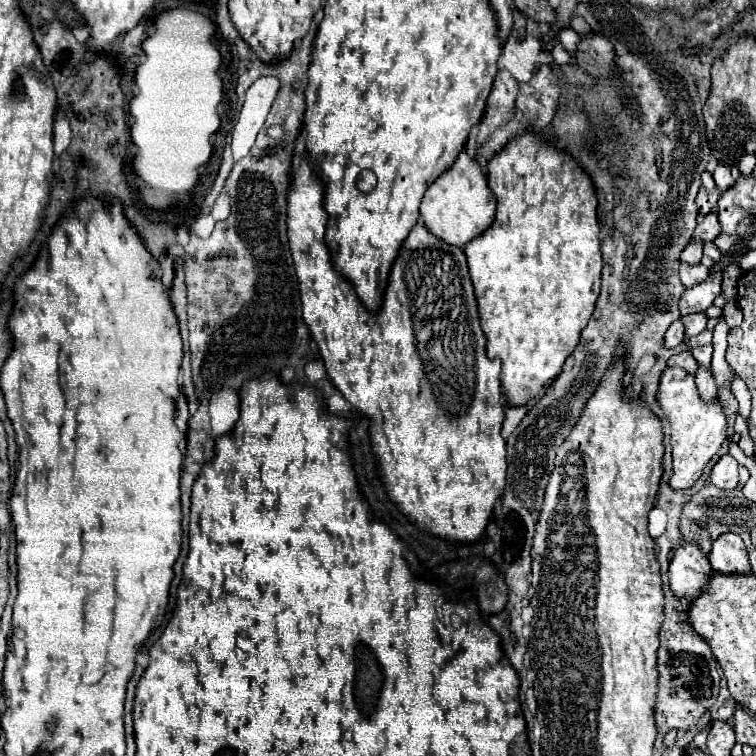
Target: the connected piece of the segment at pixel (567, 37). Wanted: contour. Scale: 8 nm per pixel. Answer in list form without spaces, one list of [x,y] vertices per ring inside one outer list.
[[[565,27],[565,29],[561,29],[561,31],[557,31],[557,39],[563,43],[563,47],[569,51],[569,53],[573,53],[573,49],[575,49],[575,45],[577,45],[577,33],[571,29],[571,27]]]

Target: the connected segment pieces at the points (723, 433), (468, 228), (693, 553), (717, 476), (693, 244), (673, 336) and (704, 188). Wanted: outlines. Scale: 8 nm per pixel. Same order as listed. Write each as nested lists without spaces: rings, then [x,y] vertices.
[[[667,367],[661,383],[659,383],[659,403],[665,411],[665,415],[671,421],[671,445],[673,445],[673,477],[669,485],[673,489],[689,489],[703,473],[703,467],[709,463],[709,459],[719,451],[721,443],[727,437],[727,415],[723,411],[721,399],[703,401],[695,379],[691,373],[687,373],[681,367]]]
[[[461,151],[457,161],[433,185],[429,185],[419,211],[429,233],[449,245],[465,247],[473,237],[479,237],[491,227],[495,217],[495,197],[487,187],[487,177],[479,163]]]
[[[679,541],[679,547],[673,551],[671,565],[669,565],[669,581],[673,593],[681,601],[693,601],[697,593],[705,587],[705,581],[709,579],[709,573],[713,573],[713,567],[709,567],[707,555],[697,549],[697,545],[685,545],[685,541]]]
[[[723,455],[711,471],[711,483],[719,489],[735,489],[739,483],[737,469],[739,469],[739,463],[731,455]]]
[[[691,237],[689,243],[687,243],[687,247],[681,253],[681,261],[689,263],[689,265],[695,265],[695,263],[701,261],[701,257],[703,257],[703,241]]]
[[[675,321],[669,329],[667,329],[667,335],[665,335],[665,347],[677,347],[681,345],[685,339],[685,325],[683,321]]]
[[[705,171],[701,175],[701,187],[699,187],[699,193],[697,193],[697,199],[695,199],[699,213],[701,215],[711,213],[717,207],[717,199],[719,199],[719,191],[717,191],[717,185],[713,181],[713,175],[709,171]]]

